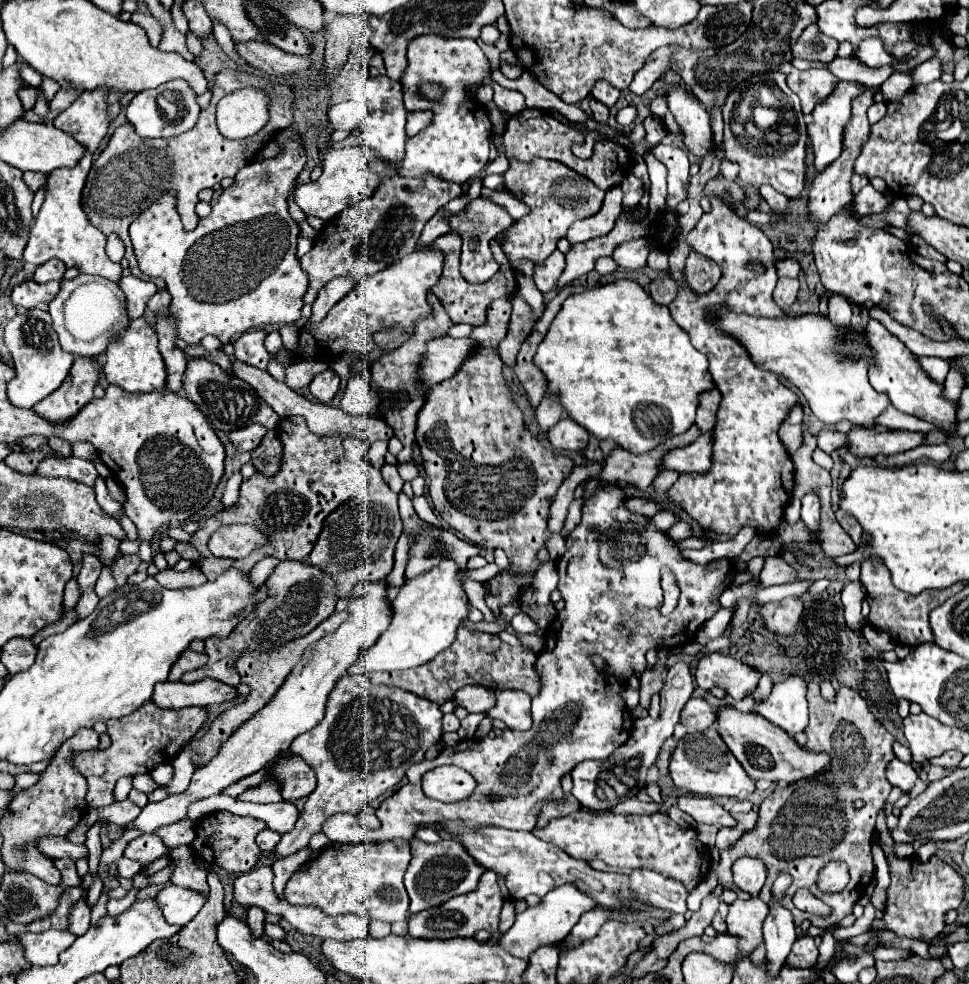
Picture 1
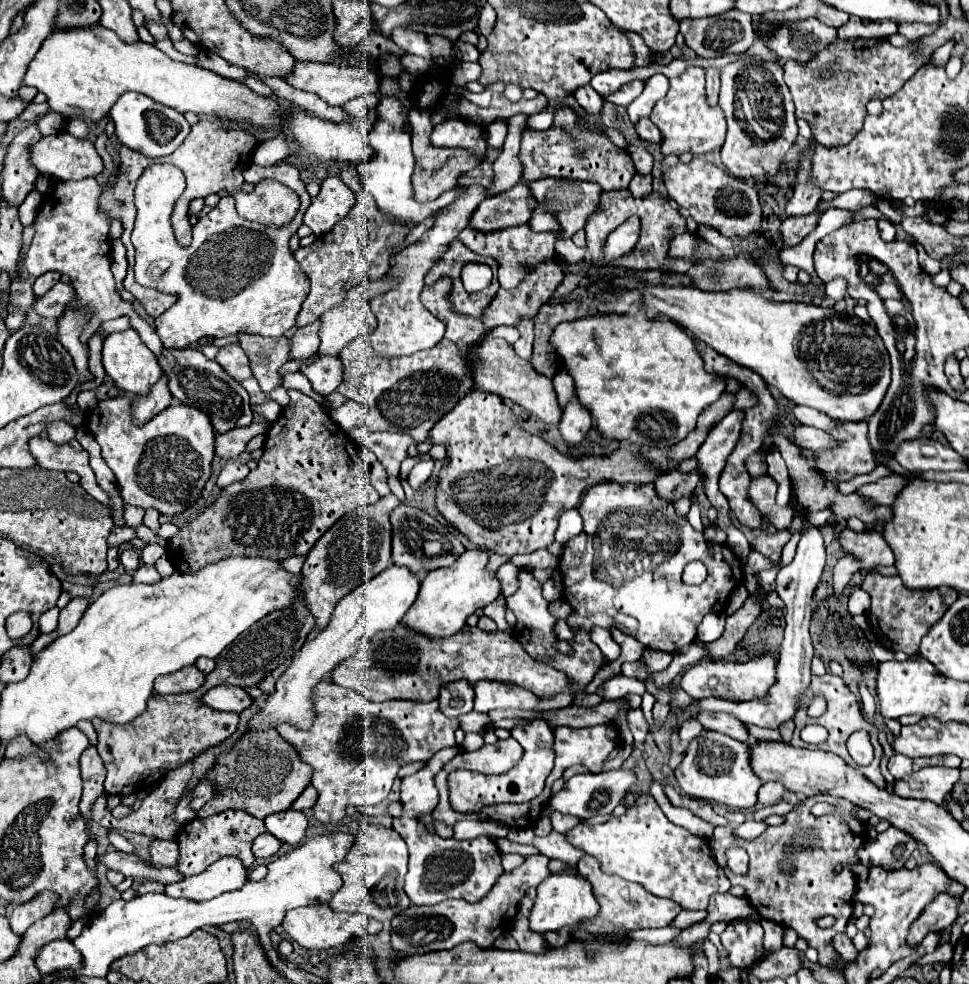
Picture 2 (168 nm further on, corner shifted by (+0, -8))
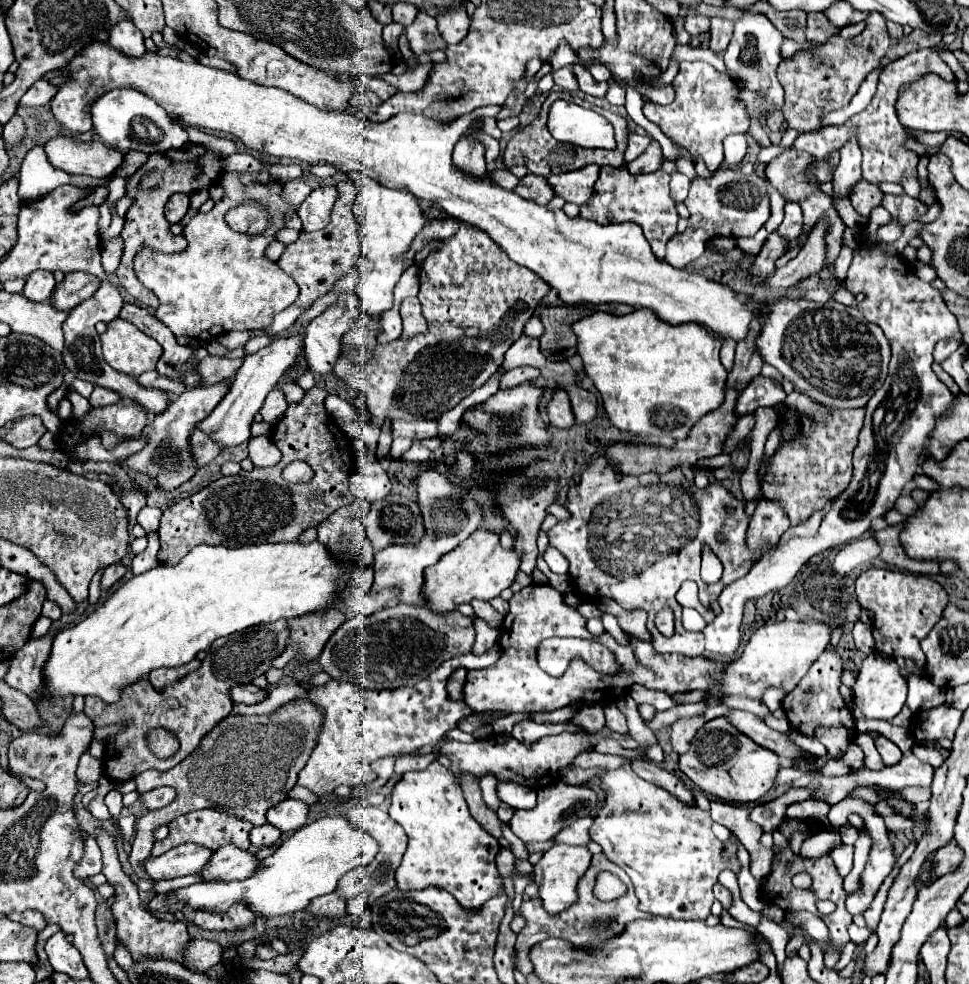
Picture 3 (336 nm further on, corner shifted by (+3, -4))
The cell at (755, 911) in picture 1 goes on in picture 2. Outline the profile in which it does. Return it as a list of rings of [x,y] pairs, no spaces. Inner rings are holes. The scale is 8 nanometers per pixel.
[[[752,914],[748,920],[728,922],[720,938],[722,938],[722,946],[728,950],[728,958],[732,966],[752,968],[764,954],[762,926],[758,914]]]

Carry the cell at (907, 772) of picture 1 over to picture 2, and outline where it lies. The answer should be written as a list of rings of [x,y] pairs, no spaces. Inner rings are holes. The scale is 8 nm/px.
[[[896,754],[894,758],[888,760],[888,770],[890,774],[894,776],[894,780],[902,778],[902,776],[908,776],[912,772],[912,760],[908,756],[902,756],[902,754]]]

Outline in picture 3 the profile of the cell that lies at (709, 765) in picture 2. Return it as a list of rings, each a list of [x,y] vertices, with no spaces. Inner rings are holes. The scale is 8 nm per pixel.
[[[715,718],[703,724],[691,748],[679,756],[681,772],[711,798],[729,804],[747,804],[761,800],[773,786],[779,772],[779,758],[775,752],[755,744],[749,736],[743,736],[727,718]]]

